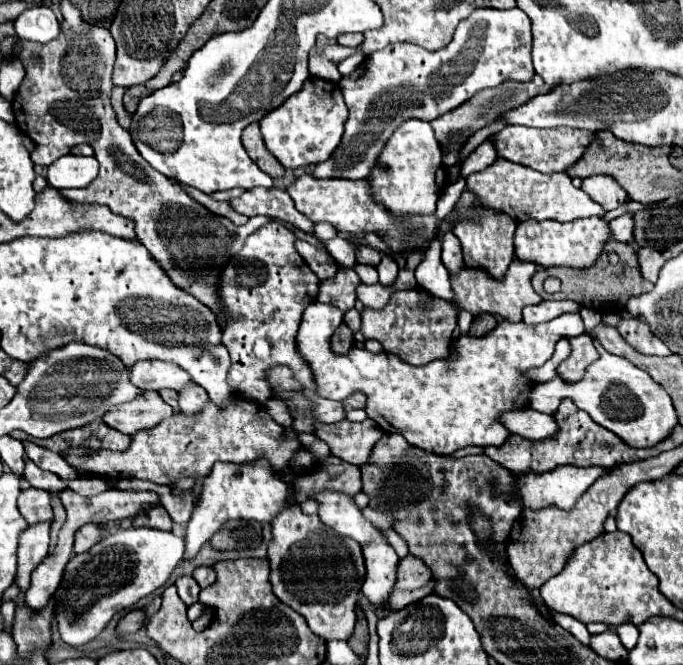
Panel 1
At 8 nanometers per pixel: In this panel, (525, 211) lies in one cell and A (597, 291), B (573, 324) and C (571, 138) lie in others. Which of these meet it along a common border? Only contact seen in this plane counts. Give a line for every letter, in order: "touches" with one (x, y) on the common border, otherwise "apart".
A: apart
B: apart
C: touches (530, 167)

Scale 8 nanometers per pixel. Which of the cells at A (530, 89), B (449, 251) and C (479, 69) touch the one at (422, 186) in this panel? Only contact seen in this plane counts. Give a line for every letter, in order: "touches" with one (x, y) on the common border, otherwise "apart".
A: touches (436, 139)
B: apart
C: touches (390, 136)

